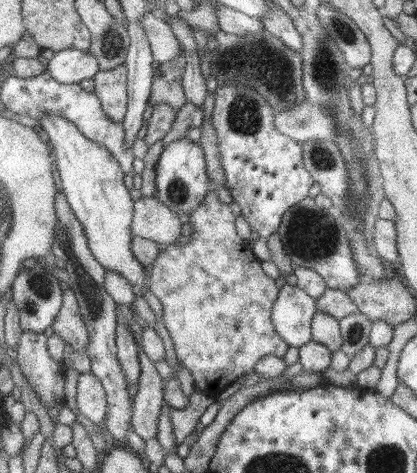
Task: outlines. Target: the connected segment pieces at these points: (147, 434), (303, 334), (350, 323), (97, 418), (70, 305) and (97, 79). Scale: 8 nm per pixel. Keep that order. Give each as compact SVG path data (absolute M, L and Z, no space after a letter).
M137 344L141 366L138 391L133 397L134 431L143 440L152 440L158 436L158 416L165 405L163 399L164 379L156 371L155 364L146 356L141 344Z
M286 282L273 304L271 321L288 346L300 348L311 340L311 322L316 301L297 284Z
M360 312L349 314L338 322L343 338L341 350L351 360L356 353L363 349L363 346L369 343L372 322L368 320L367 315Z
M79 373L76 407L81 416L102 427L106 419L106 397L102 383L92 374Z
M69 287L63 292L62 306L52 323L53 334L70 344L73 350L85 350L89 343L88 331L79 311L74 291Z
M124 65L112 70L100 70L92 79L94 94L101 103L104 116L120 126L127 111L127 72Z

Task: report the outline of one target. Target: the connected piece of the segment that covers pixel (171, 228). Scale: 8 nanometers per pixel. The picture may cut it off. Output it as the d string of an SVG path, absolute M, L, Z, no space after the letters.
M142 196L133 203L131 229L136 236L172 246L181 237L182 225L178 214L157 197Z

